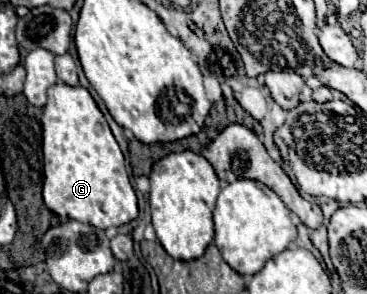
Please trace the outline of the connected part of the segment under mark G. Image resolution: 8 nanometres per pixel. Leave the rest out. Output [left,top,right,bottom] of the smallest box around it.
[43,82,137,228]

